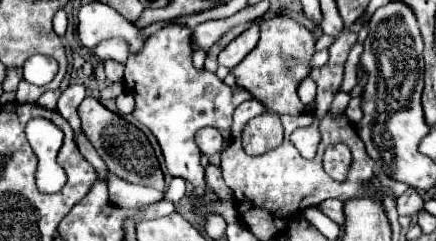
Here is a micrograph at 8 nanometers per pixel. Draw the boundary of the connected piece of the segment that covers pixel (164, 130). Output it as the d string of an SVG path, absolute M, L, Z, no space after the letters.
M169 24L155 32L155 36L149 36L143 54L129 56L123 82L125 90L135 98L133 118L153 132L161 146L167 172L187 180L193 186L189 200L197 204L203 200L207 184L205 170L199 162L201 152L193 140L193 134L203 126L229 128L235 108L249 100L251 94L239 86L225 86L207 70L195 70L191 64L189 36L191 30L181 24Z

